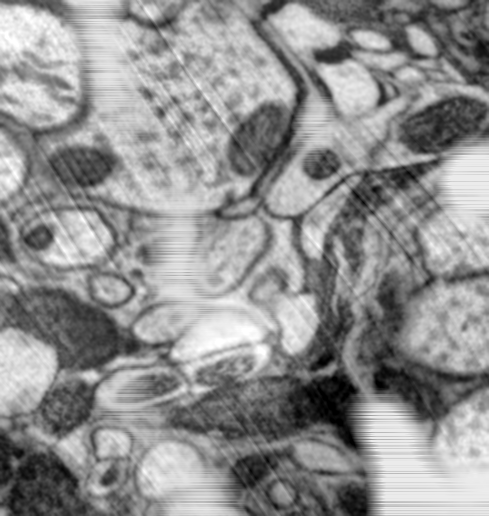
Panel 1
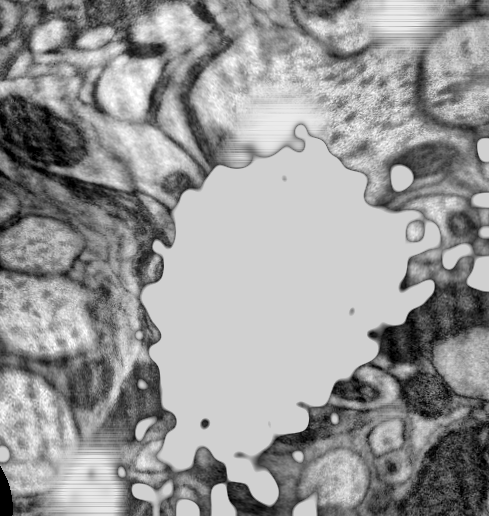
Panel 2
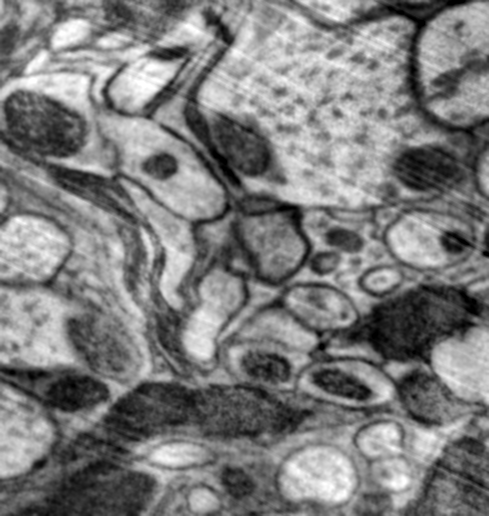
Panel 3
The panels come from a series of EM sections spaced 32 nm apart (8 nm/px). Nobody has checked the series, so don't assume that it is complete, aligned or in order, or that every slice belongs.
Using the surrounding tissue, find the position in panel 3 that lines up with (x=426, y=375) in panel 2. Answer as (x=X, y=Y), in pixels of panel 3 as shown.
(x=423, y=377)

